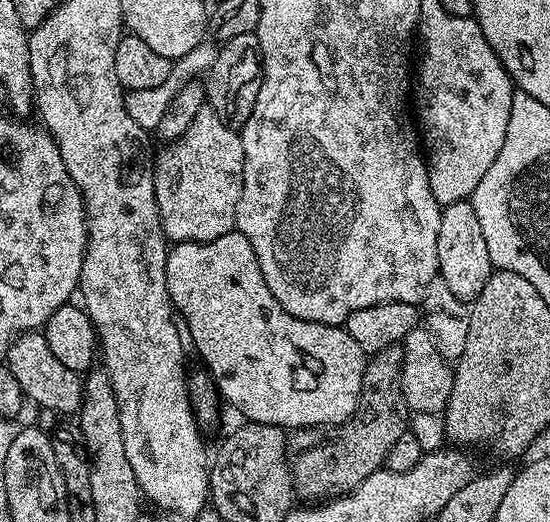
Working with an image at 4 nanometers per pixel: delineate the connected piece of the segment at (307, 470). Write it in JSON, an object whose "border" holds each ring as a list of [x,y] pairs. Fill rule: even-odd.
{"border":[[[402,345],[390,346],[381,351],[380,354],[374,355],[364,365],[363,368],[363,391],[359,394],[359,403],[357,408],[351,414],[351,417],[346,422],[337,424],[336,426],[305,426],[302,428],[295,428],[289,434],[289,461],[291,463],[291,472],[295,484],[295,493],[300,499],[308,498],[308,503],[315,504],[320,500],[330,499],[332,496],[342,496],[349,490],[355,490],[357,484],[361,484],[361,480],[365,480],[369,476],[373,476],[373,472],[377,472],[386,463],[389,456],[389,448],[393,448],[393,444],[397,440],[401,440],[403,434],[408,433],[409,430],[409,411],[405,404],[405,396],[401,392],[401,364],[403,363],[403,348]]]}

